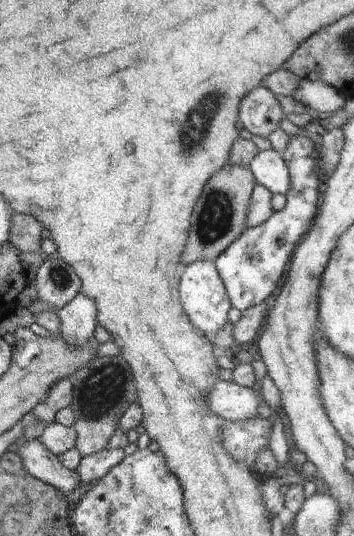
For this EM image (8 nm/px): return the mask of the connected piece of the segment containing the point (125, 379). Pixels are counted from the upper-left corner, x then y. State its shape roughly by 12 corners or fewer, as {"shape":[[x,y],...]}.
{"shape":[[121,355],[69,376],[82,458],[109,446],[136,402]]}

